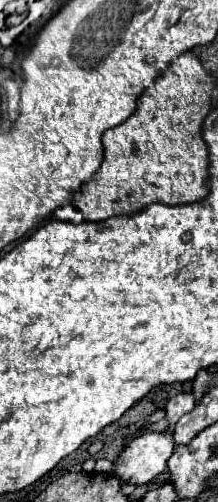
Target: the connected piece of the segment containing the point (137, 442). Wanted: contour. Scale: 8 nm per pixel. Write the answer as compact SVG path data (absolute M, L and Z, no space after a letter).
M171 433L139 435L113 461L113 475L119 477L121 485L149 483L167 467L173 447Z

